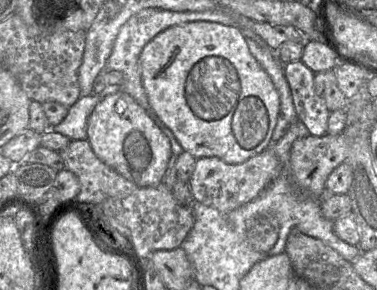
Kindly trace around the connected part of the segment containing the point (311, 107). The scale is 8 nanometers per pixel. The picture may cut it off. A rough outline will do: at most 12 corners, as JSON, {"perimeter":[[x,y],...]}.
{"perimeter":[[301,60],[284,65],[297,117],[327,134],[330,111]]}

